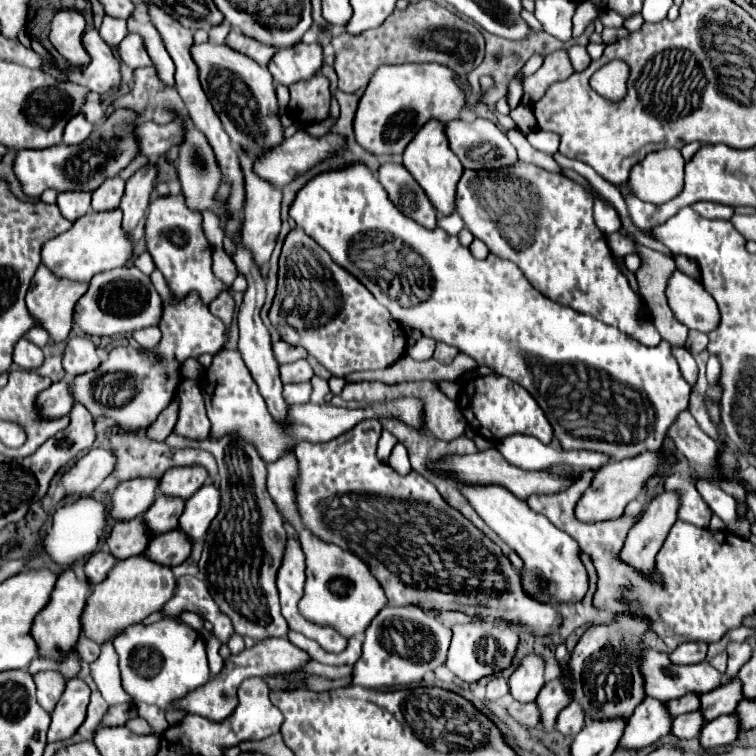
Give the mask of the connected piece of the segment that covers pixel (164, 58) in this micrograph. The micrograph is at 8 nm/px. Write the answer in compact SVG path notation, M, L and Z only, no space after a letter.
M130 18L128 20L128 32L136 32L144 38L144 44L148 48L148 54L150 54L152 62L154 62L154 68L158 70L160 80L168 86L174 86L174 62L168 56L158 30L152 24L140 24L134 18Z

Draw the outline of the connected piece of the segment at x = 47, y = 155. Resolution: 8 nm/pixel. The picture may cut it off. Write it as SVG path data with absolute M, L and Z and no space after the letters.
M116 110L100 130L94 130L92 136L78 146L58 144L44 150L18 150L14 158L14 174L22 184L22 192L34 200L40 198L40 194L48 188L58 192L96 190L106 178L116 176L124 166L128 166L138 154L138 142L132 132L134 116L134 112Z

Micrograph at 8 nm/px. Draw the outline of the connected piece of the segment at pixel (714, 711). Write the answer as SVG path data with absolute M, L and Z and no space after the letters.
M732 678L720 684L720 688L714 688L712 692L706 692L702 696L700 710L704 712L704 718L710 722L722 714L732 714L736 710L736 704L744 698L740 680Z

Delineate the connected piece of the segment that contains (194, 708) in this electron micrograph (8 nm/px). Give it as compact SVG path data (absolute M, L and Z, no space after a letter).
M268 638L268 640L260 640L256 642L252 648L244 648L240 654L232 654L224 660L224 666L222 670L210 678L208 684L188 692L188 696L180 698L180 700L174 700L172 702L172 708L176 710L184 710L188 714L198 714L198 716L204 716L208 720L214 720L214 722L220 722L220 720L226 720L236 704L238 704L238 698L236 698L236 690L238 686L242 684L242 680L246 678L252 678L252 676L264 676L264 674L284 674L284 672L292 672L300 666L304 666L306 662L310 662L308 654L300 648L296 648L292 642L288 642L286 638Z

